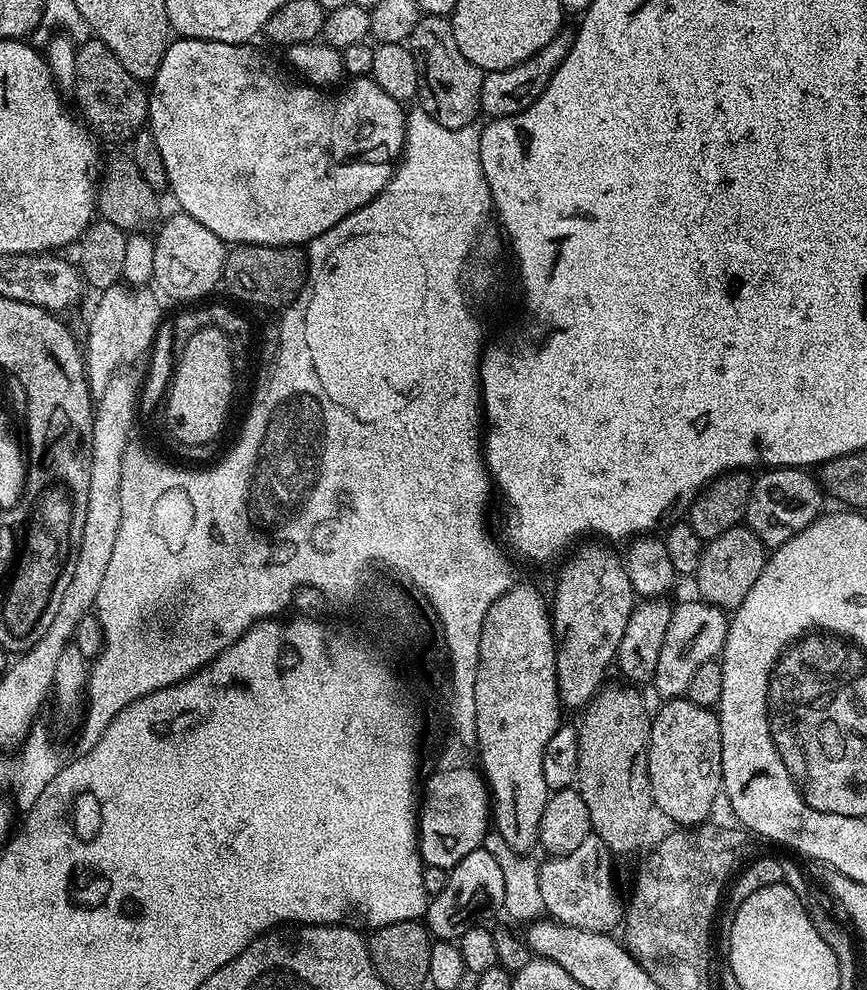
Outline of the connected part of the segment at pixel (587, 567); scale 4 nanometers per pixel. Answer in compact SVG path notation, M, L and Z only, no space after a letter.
M604 548L584 549L561 570L550 615L556 637L556 681L561 703L567 709L583 709L601 689L635 605L636 595L630 586L627 567Z

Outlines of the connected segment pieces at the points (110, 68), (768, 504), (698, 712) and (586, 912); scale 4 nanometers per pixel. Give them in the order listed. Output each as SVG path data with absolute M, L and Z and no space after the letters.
M89 38L76 49L77 80L74 100L80 103L83 119L97 137L131 141L148 123L148 92L141 81L135 80L114 58L114 50L101 40Z
M773 468L761 472L764 473L752 481L752 493L748 499L748 509L744 511L744 520L746 527L764 543L765 549L775 550L790 542L790 538L806 530L806 526L822 515L823 508L820 507L826 496L817 477L803 468Z
M668 698L651 717L648 744L648 770L652 787L652 803L664 816L669 816L676 826L700 826L712 812L716 799L722 796L720 755L722 734L720 717L711 708L703 708L687 698Z
M595 835L588 836L578 850L569 856L553 856L545 859L545 864L539 865L538 890L542 892L544 911L551 919L559 920L562 924L569 924L587 932L613 931L612 927L619 925L622 920L622 904L616 901L616 888L612 885L612 860L608 847Z

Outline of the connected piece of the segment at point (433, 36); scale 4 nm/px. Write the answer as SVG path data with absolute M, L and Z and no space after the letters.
M425 16L414 26L410 37L410 47L416 55L420 67L420 90L418 100L423 111L430 113L442 126L447 128L467 128L475 116L481 115L480 95L485 73L470 58L458 50L454 42L452 21L447 16Z

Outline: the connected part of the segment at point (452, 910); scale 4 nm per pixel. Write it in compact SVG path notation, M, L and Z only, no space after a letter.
M477 850L466 854L448 872L445 888L431 897L426 913L426 927L432 936L448 932L448 924L468 924L471 928L483 925L504 907L506 878L502 878L502 866L498 866L491 852Z

